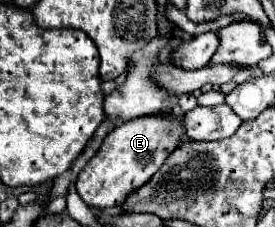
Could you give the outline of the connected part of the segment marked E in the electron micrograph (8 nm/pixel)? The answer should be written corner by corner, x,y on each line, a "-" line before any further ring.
152,114
150,118
134,118
134,122
122,122
104,138
98,152
78,174
76,190
80,198
88,206
96,208
110,208
122,204
130,192
146,184
146,180
160,170
162,162
172,154
172,150
178,148
184,138
184,122
178,114
174,120
158,118
158,114

